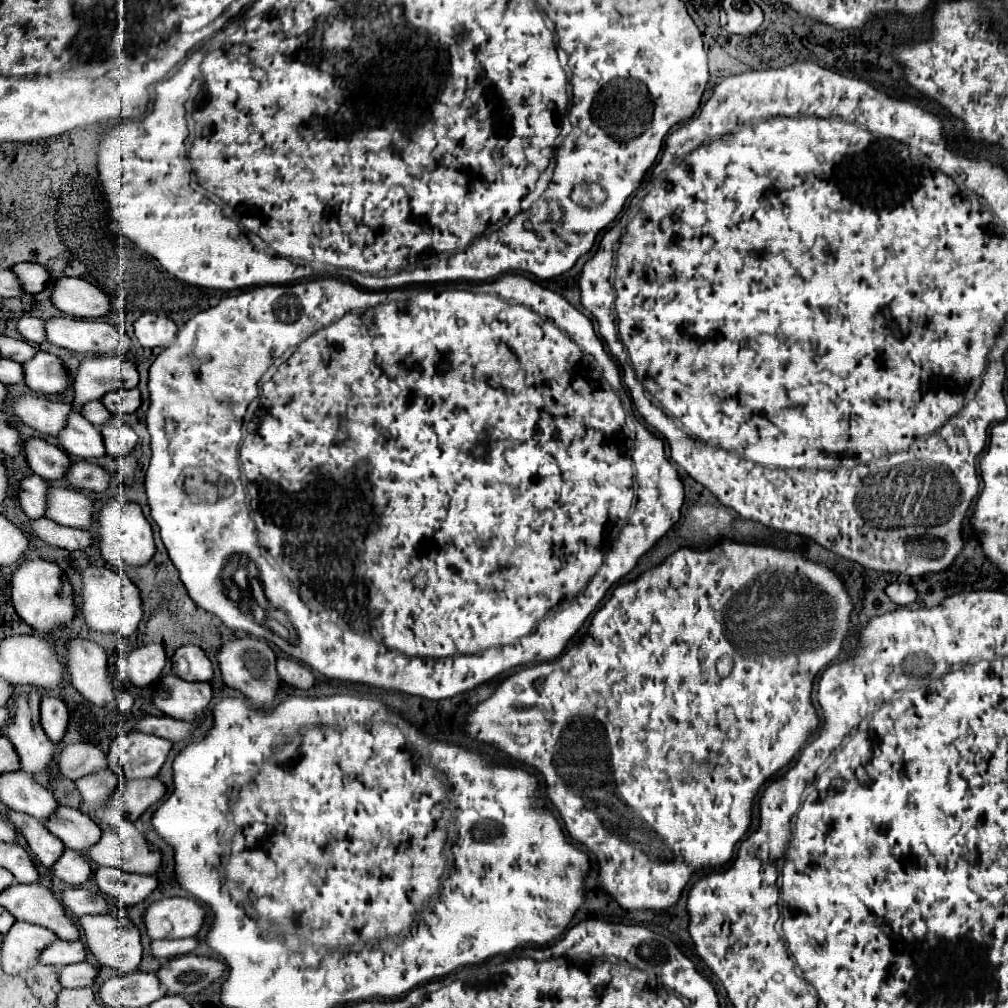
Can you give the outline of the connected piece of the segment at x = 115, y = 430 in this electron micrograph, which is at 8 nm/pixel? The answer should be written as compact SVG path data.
M114 416L110 420L110 424L104 424L100 428L100 432L104 436L104 444L106 444L108 454L112 454L114 458L126 458L126 456L130 456L134 452L136 442L138 442L138 436L118 416Z

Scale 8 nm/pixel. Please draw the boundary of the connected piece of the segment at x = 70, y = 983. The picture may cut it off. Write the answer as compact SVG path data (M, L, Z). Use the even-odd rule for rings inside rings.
M90 962L68 964L68 966L58 968L60 984L62 984L64 988L82 988L82 986L92 986L96 974L98 974L98 968L92 966Z

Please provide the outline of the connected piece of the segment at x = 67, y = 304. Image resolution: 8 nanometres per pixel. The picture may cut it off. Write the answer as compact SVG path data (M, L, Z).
M58 278L52 292L52 302L58 310L76 318L100 318L82 314L110 314L110 298L94 284L82 278Z

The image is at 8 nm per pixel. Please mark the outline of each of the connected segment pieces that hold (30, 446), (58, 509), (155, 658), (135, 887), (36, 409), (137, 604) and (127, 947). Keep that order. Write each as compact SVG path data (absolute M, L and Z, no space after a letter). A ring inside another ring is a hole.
M32 438L26 442L26 460L34 474L44 480L60 480L70 468L70 458L64 450L48 444L42 438Z
M50 488L46 516L62 526L88 530L94 516L94 504L82 492L70 488Z
M148 644L124 656L116 666L124 676L130 678L134 686L146 688L162 678L162 668L166 666L166 652L160 644Z
M98 868L94 874L94 880L100 892L118 898L126 906L136 906L144 902L158 888L156 876L130 874L118 868Z
M20 396L14 400L12 408L24 424L46 436L58 436L72 412L70 404L50 402L44 396Z
M88 566L82 572L82 598L84 598L82 604L84 620L88 628L96 632L114 632L122 634L124 638L130 638L138 630L138 624L144 616L144 604L138 586L110 568Z
M104 914L104 916L82 916L80 926L84 930L84 940L90 952L96 956L100 964L110 966L120 974L132 974L134 970L140 968L144 946L142 946L140 930L134 926L134 922L114 918L112 914Z

